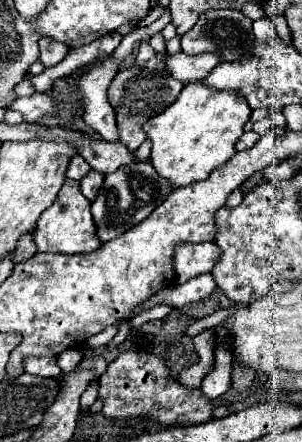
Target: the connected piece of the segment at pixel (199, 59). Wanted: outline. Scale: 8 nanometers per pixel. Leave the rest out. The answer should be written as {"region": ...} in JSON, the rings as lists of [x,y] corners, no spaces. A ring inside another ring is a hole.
{"region":[[[181,51],[167,57],[167,71],[183,83],[191,83],[205,79],[217,63],[221,63],[219,55],[183,55]]]}

